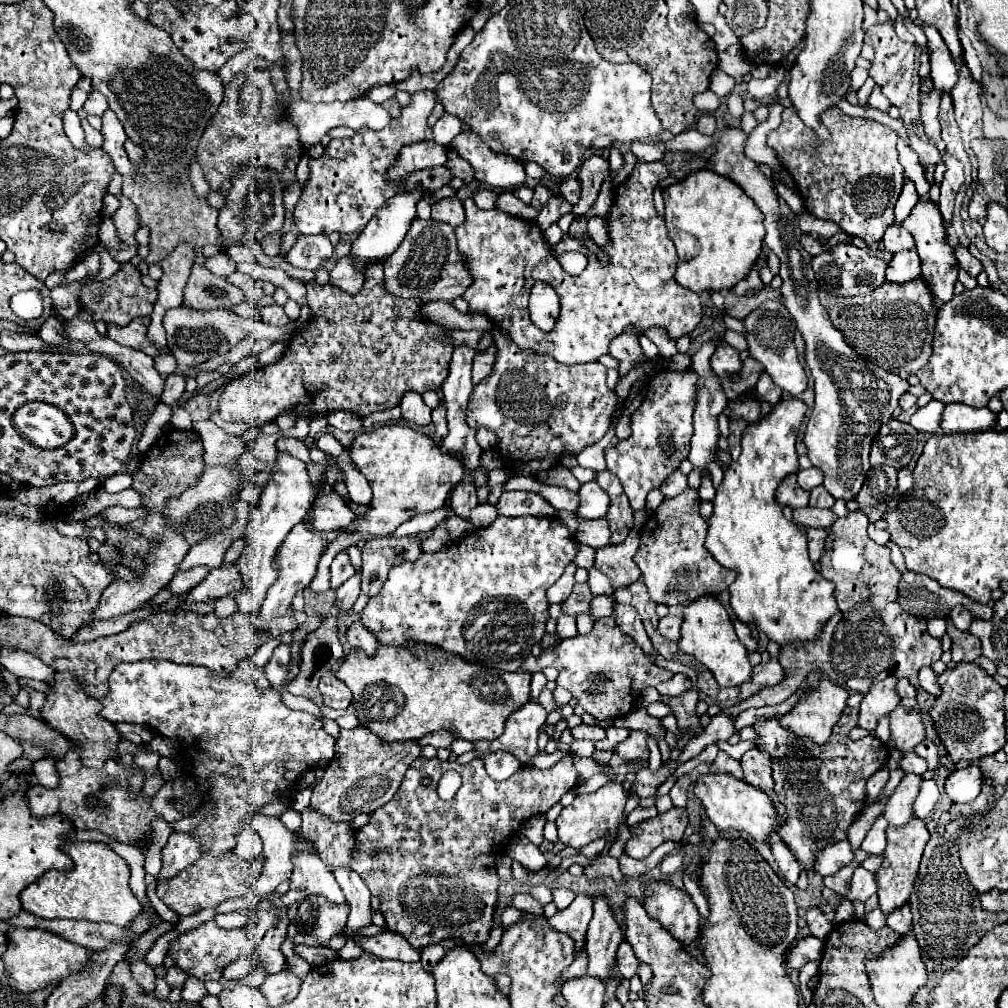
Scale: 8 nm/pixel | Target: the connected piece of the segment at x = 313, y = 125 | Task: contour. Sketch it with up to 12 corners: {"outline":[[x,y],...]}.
{"outline":[[368,97],[292,101],[288,119],[310,147],[334,127],[382,129],[392,115]]}

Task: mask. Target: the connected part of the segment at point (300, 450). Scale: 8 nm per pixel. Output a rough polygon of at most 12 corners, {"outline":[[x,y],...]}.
{"outline":[[280,438],[278,451],[310,463],[310,452],[303,440]]}

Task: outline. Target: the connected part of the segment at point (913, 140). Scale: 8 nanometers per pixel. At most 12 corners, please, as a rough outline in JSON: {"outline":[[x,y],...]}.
{"outline":[[908,131],[910,147],[920,161],[930,167],[930,183],[934,183],[934,167],[940,161],[938,149],[930,139]]}

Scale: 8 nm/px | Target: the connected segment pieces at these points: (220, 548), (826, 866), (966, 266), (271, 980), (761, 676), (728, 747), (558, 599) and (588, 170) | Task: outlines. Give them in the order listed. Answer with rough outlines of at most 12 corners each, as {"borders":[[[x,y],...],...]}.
{"borders":[[[238,499],[236,521],[194,545],[178,571],[198,565],[218,567],[230,543],[242,537],[250,507]],[[838,841],[818,853],[814,869],[832,875],[854,861],[852,845]],[[958,245],[954,255],[964,271],[978,275],[982,263],[964,247]],[[292,971],[266,977],[262,991],[270,1007],[290,1003],[302,981]],[[778,659],[754,667],[750,683],[774,687],[782,681],[784,669]],[[716,741],[718,749],[734,759],[740,759],[754,742]],[[576,565],[546,591],[548,603],[564,603],[574,587]],[[592,155],[578,169],[582,197],[572,207],[576,217],[594,205],[610,165]]]}

